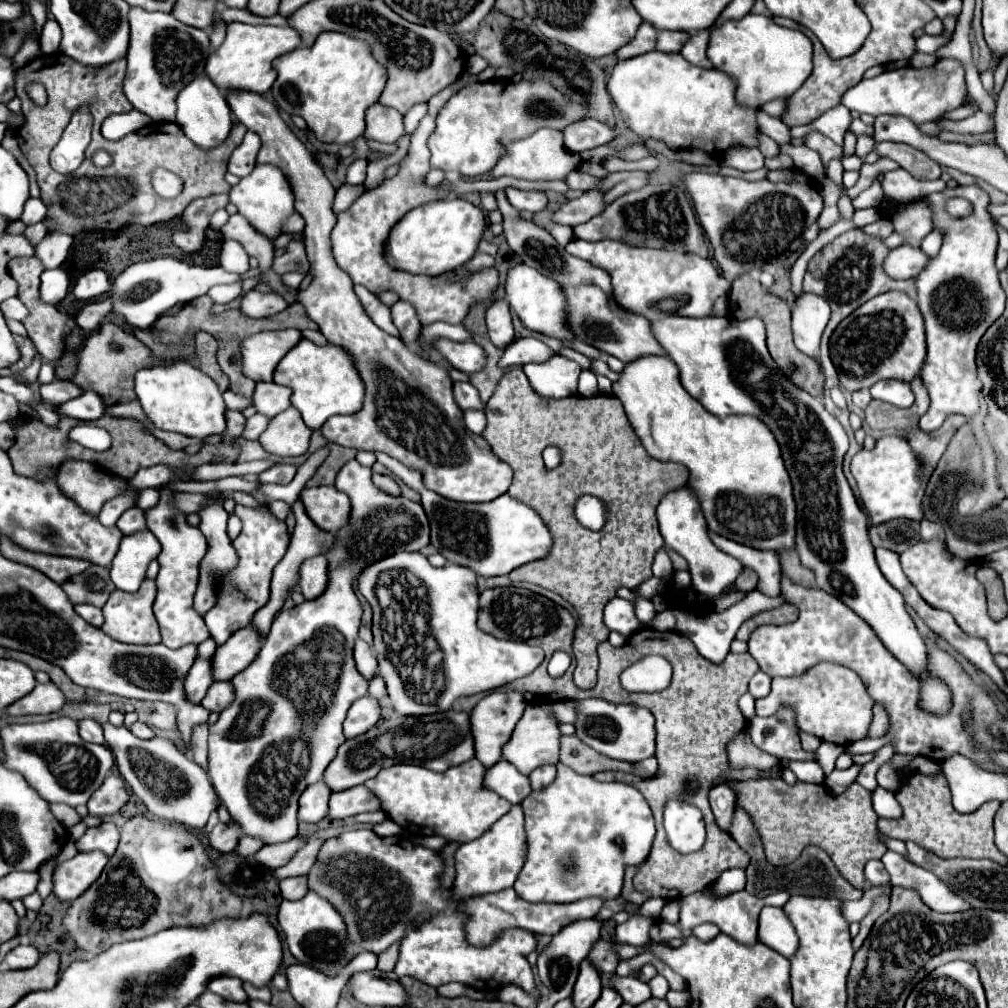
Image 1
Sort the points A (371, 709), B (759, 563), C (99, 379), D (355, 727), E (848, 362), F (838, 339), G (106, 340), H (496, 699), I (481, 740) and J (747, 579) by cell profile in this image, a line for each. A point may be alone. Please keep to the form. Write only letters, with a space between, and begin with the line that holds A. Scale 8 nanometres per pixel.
A D
B
C G
E F
H I
J

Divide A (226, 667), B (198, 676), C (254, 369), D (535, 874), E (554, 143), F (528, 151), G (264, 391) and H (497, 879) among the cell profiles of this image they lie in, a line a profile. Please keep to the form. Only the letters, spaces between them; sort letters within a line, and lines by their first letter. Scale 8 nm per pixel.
A
B
C
D
E F
G
H

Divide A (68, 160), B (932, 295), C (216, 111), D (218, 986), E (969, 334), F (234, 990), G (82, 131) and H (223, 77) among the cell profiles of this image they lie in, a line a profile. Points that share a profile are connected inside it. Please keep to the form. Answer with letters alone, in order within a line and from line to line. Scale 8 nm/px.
A G
B E
C
D F
H

